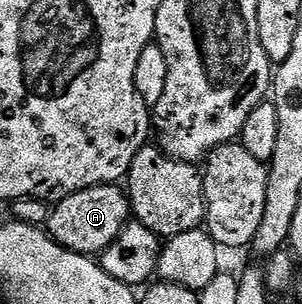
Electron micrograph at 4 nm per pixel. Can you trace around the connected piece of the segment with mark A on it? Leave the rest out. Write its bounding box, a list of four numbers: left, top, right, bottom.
[47,186,130,257]

